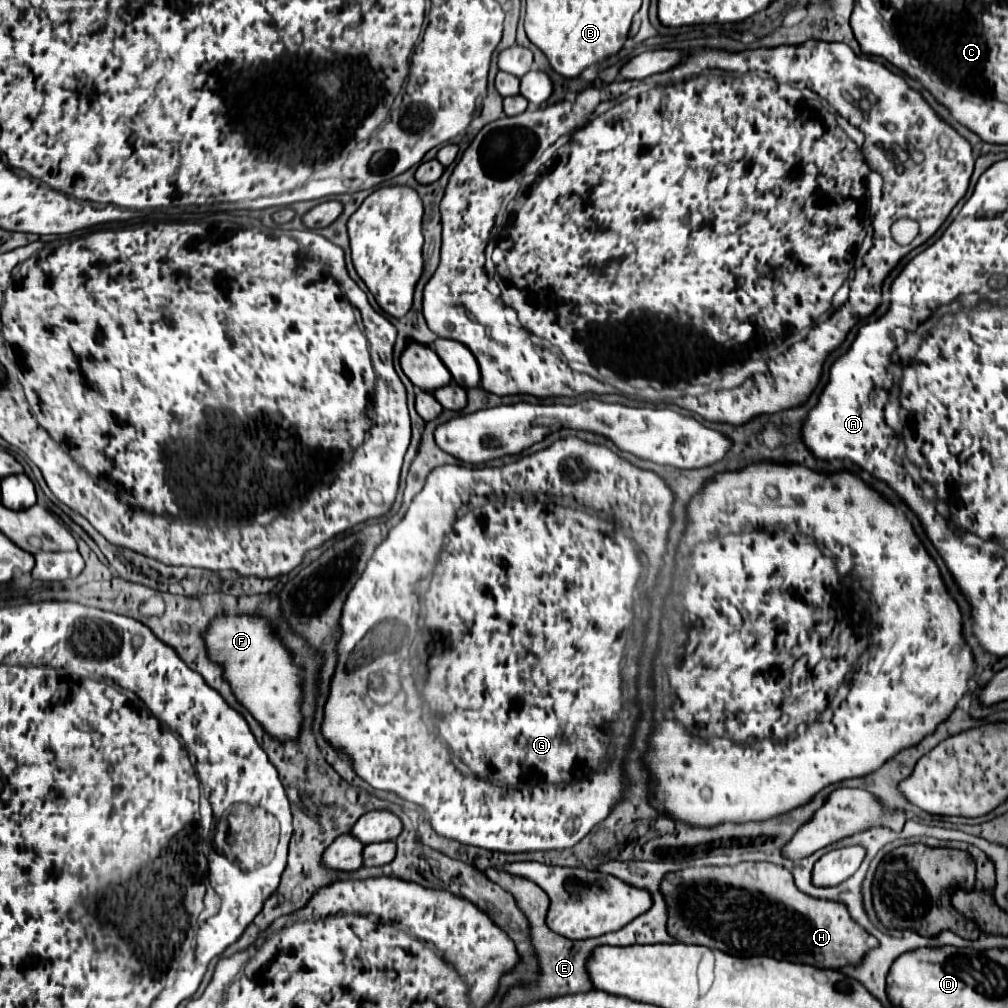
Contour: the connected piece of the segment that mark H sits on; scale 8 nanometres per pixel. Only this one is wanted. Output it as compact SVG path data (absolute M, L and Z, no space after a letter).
M739 862L739 864L733 864L733 866L703 866L703 868L687 868L687 870L679 870L679 872L671 872L667 874L663 880L661 880L661 894L665 898L665 904L667 904L667 932L669 936L673 936L677 942L683 942L683 944L701 944L701 946L707 946L707 948L717 948L725 954L731 954L731 956L771 956L775 960L789 960L789 962L797 962L797 964L813 964L813 966L819 966L819 968L833 968L833 970L839 970L839 968L845 968L845 966L859 966L865 958L865 954L873 948L879 946L877 938L871 936L869 932L865 932L849 914L847 906L843 902L833 902L833 900L825 900L825 898L813 898L805 892L801 892L795 882L793 882L793 874L779 866L779 864L771 864L771 862Z

